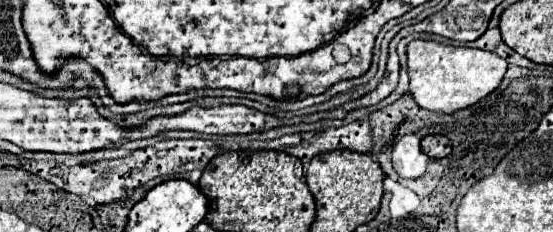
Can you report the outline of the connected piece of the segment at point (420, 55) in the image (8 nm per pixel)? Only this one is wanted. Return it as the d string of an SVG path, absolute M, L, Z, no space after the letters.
M414 40L406 46L408 56L408 76L410 76L410 94L416 104L440 112L452 114L460 108L472 106L480 98L488 96L496 86L500 86L508 62L494 52L466 46L450 46L432 40Z

